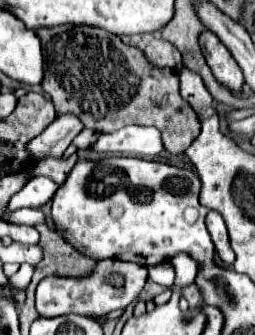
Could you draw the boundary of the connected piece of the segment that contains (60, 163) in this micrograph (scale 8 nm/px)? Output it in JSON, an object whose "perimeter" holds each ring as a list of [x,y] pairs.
{"perimeter":[[[69,157],[69,161],[65,159],[43,159],[35,169],[33,169],[33,177],[37,175],[45,175],[45,177],[53,177],[53,181],[57,181],[59,185],[67,179],[71,167],[75,165],[77,157]]]}

